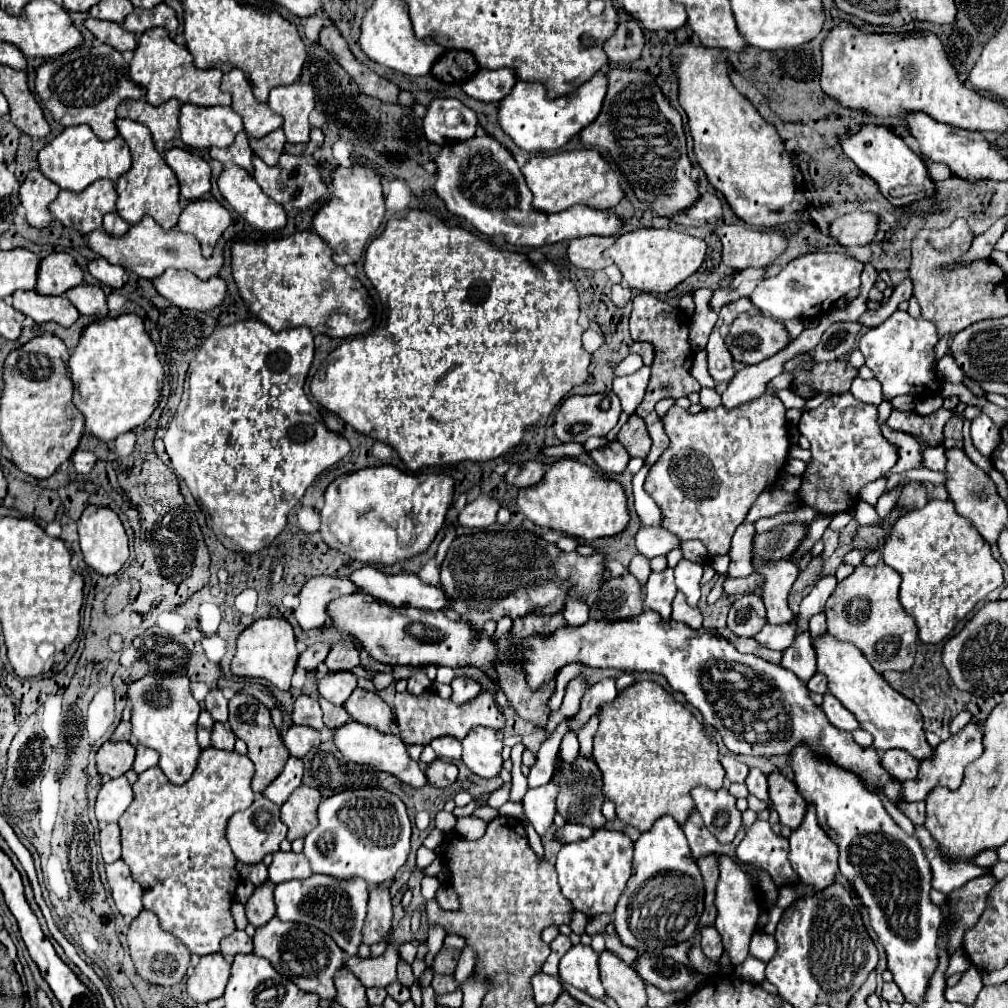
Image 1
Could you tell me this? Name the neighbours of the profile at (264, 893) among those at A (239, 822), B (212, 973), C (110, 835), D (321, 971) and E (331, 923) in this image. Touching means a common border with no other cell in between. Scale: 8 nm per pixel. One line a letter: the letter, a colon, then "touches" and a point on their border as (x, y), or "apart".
A: apart
B: apart
C: apart
D: touches (267, 922)
E: touches (273, 900)

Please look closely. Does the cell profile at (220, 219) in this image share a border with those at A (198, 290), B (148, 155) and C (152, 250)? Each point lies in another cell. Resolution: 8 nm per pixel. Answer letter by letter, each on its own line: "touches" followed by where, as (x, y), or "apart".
A: apart
B: touches (177, 218)
C: touches (198, 242)

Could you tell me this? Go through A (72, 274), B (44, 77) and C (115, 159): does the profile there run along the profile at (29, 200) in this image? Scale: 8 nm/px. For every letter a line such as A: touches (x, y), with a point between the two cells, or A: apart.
A: apart
B: apart
C: touches (49, 179)

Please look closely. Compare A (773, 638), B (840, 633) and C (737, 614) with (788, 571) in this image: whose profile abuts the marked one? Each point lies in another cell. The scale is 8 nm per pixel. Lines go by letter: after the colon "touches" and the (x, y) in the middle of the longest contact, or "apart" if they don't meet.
A: touches (780, 624)
B: apart
C: touches (764, 608)

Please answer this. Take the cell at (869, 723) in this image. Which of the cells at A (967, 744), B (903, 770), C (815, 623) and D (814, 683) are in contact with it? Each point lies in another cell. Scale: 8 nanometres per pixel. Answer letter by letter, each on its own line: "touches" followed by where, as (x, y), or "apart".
A: touches (929, 756)
B: touches (904, 750)
C: touches (821, 636)
D: touches (825, 677)

